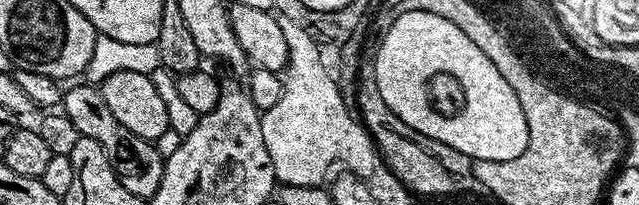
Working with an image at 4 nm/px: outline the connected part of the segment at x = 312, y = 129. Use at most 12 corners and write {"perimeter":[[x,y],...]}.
{"perimeter":[[289,18],[283,93],[261,135],[280,185],[360,178],[375,141]]}

